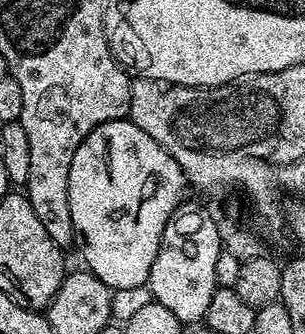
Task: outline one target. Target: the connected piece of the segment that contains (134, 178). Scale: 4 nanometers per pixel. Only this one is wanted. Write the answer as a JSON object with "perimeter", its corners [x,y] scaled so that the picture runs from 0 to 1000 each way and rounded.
{"perimeter":[[[426,356],[348,362],[311,383],[266,440],[252,440],[252,464],[239,464],[239,488],[226,497],[226,632],[239,641],[256,731],[272,731],[272,769],[285,778],[292,814],[318,823],[318,835],[370,871],[472,862],[495,820],[502,775],[515,775],[515,751],[528,740],[541,668],[554,668],[603,599],[610,566],[620,566],[616,530],[567,464],[541,455]]]}

